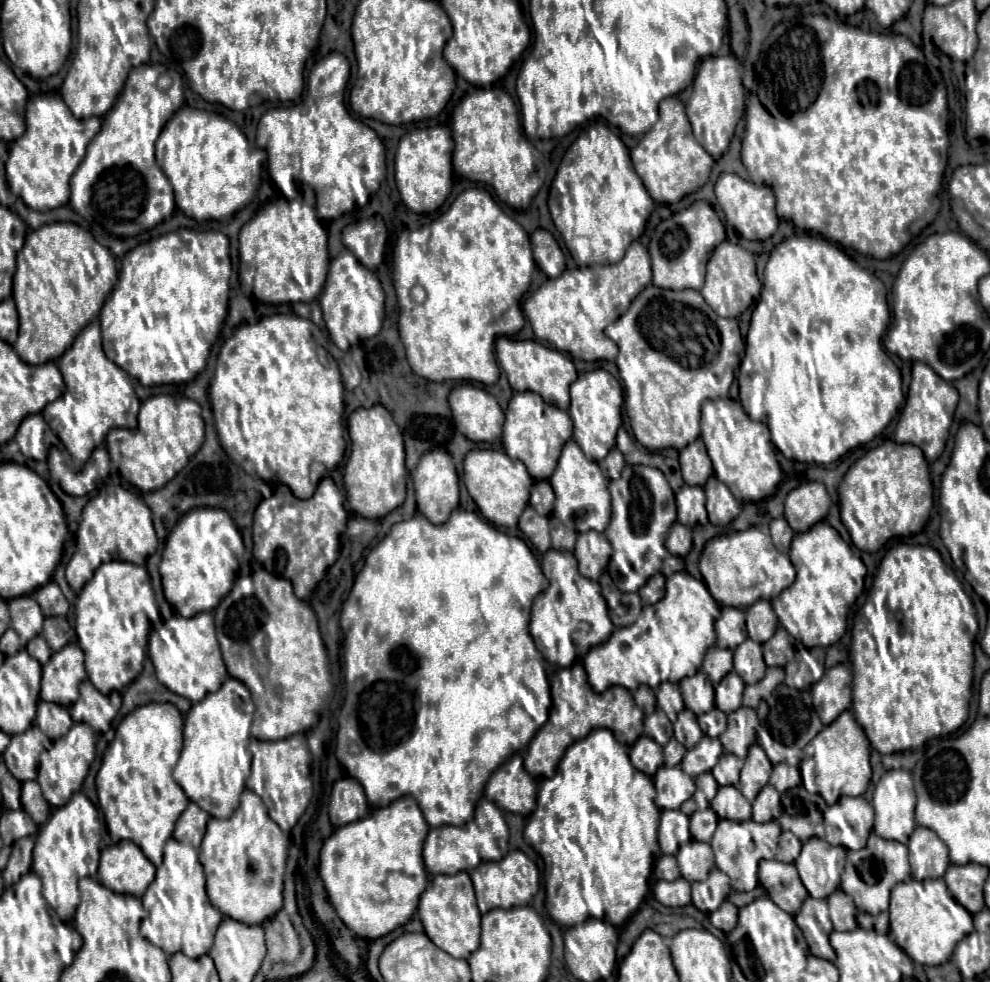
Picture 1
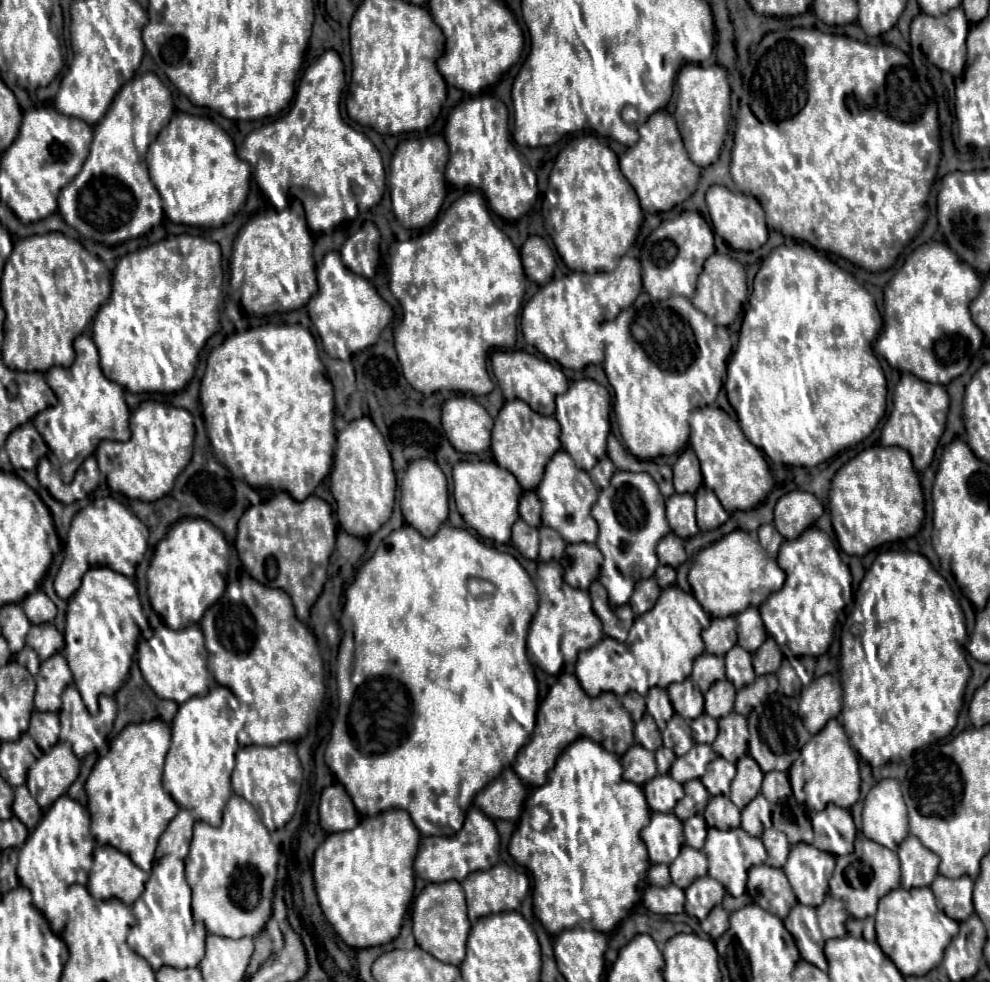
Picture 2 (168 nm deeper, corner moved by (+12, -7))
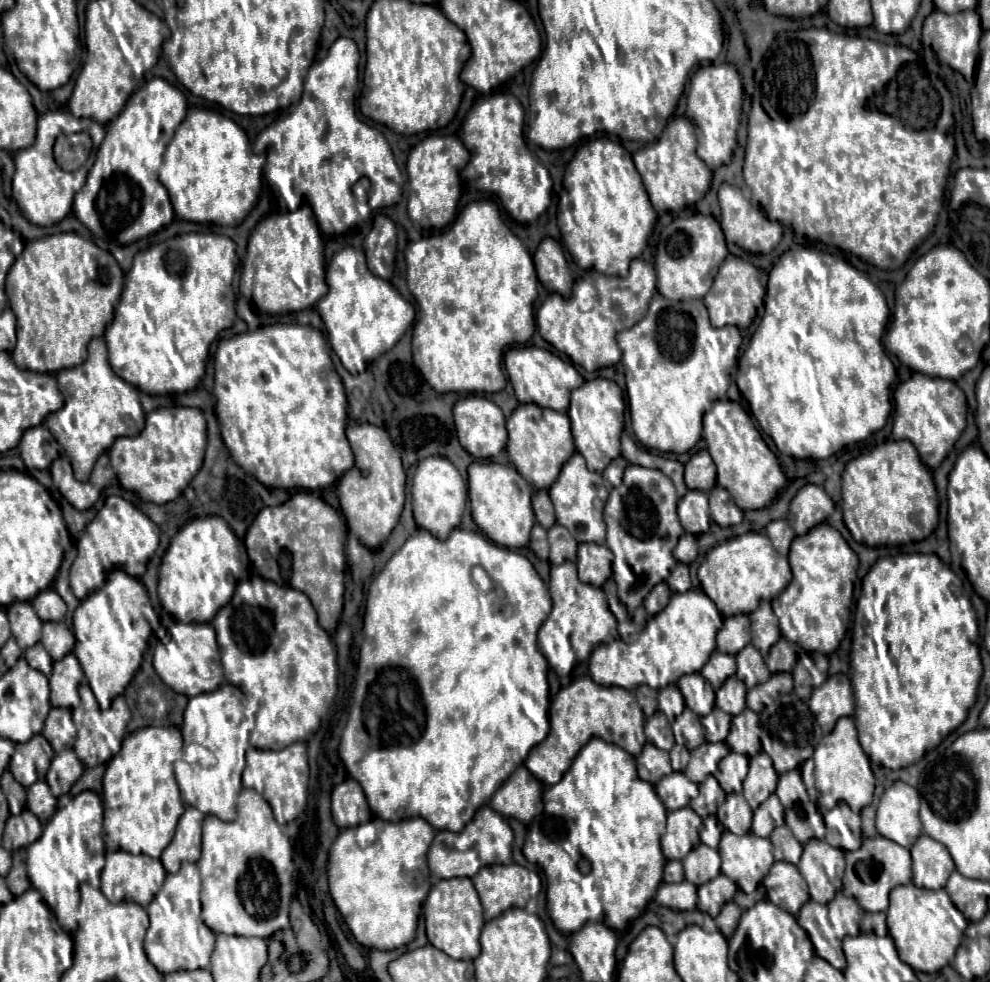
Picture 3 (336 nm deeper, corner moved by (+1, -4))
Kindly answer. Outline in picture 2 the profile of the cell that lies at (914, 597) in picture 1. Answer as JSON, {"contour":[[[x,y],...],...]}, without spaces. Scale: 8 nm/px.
{"contour":[[[884,551],[880,553],[872,567],[866,571],[858,590],[855,592],[855,606],[853,611],[847,616],[841,632],[840,649],[840,682],[843,689],[842,710],[837,718],[847,735],[856,741],[850,741],[852,747],[858,751],[858,755],[868,761],[872,767],[882,767],[882,763],[901,762],[913,755],[916,749],[922,749],[930,743],[936,743],[944,737],[948,737],[956,725],[958,711],[962,708],[962,697],[964,697],[964,687],[970,677],[970,667],[966,663],[964,653],[964,643],[967,639],[967,631],[964,617],[957,599],[954,597],[947,581],[932,569],[928,559],[920,553],[912,551]]]}

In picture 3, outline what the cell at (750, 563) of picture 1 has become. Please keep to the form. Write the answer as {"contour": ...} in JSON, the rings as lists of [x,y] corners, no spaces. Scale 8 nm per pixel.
{"contour":[[[747,532],[711,548],[699,568],[703,592],[717,604],[723,616],[751,614],[761,600],[775,598],[791,580],[791,568],[785,556],[777,556],[771,540],[759,532]]]}

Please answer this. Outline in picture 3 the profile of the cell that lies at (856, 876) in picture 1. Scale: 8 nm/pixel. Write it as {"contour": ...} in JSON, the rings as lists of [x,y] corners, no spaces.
{"contour":[[[883,836],[865,838],[857,852],[845,852],[847,870],[843,876],[843,894],[851,896],[867,912],[885,912],[889,906],[889,890],[901,882],[911,884],[911,854],[907,848]]]}

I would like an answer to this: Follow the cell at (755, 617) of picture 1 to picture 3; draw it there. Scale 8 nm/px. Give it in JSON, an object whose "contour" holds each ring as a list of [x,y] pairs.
{"contour":[[[763,600],[759,604],[759,608],[757,608],[757,612],[751,612],[749,618],[751,618],[751,632],[753,632],[751,644],[765,658],[769,654],[769,648],[781,638],[779,624],[777,624],[777,616],[773,614],[771,604],[767,600]]]}

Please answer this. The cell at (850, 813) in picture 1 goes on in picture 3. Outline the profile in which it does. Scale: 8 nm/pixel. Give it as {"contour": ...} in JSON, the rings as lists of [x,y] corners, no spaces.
{"contour":[[[837,804],[825,816],[825,842],[841,850],[857,850],[861,846],[861,817],[847,804]]]}

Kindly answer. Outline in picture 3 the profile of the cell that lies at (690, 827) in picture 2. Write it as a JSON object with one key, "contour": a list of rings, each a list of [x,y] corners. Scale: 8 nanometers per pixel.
{"contour":[[[709,816],[703,820],[703,828],[701,828],[701,842],[711,846],[711,848],[717,848],[719,844],[719,838],[721,834],[725,832],[723,824],[717,820],[717,816]]]}

